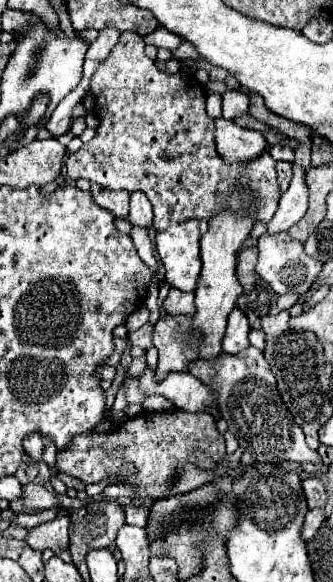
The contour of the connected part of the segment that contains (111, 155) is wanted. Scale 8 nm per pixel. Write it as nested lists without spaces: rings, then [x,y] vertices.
[[[120,33],[118,43],[114,45],[110,57],[100,63],[92,77],[92,93],[96,97],[96,117],[100,125],[96,129],[96,137],[84,143],[76,153],[66,159],[66,171],[70,179],[88,179],[106,189],[126,189],[126,191],[142,191],[152,201],[154,207],[154,229],[164,231],[174,221],[188,219],[210,219],[220,205],[226,203],[230,193],[254,191],[258,193],[256,211],[252,217],[256,221],[268,223],[278,207],[280,189],[276,179],[276,161],[270,153],[262,153],[258,159],[250,163],[226,163],[214,145],[214,119],[206,115],[206,93],[192,79],[180,81],[176,93],[172,97],[172,75],[160,71],[152,59],[144,53],[144,39],[138,33]]]

